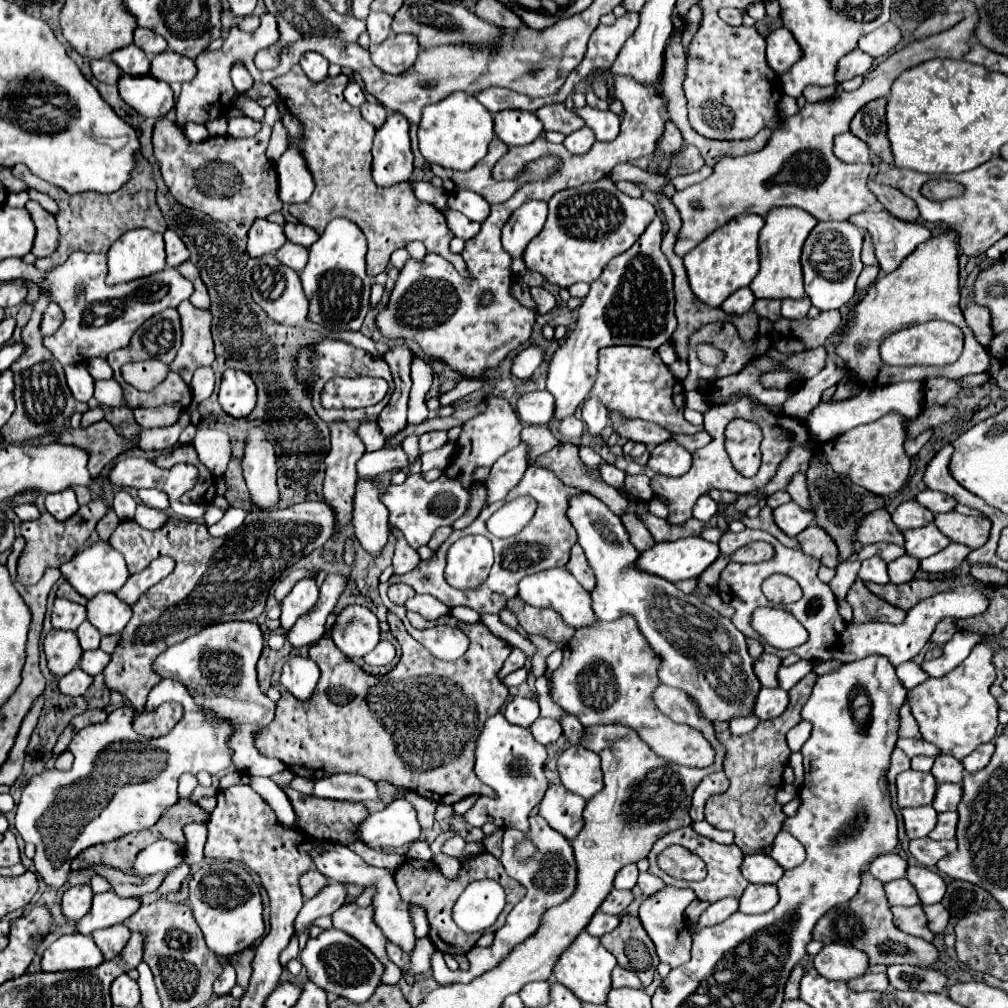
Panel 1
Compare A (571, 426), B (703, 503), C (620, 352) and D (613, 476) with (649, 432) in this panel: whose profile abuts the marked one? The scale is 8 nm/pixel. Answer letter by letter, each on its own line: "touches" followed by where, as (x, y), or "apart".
A: apart
B: apart
C: touches (641, 420)
D: apart

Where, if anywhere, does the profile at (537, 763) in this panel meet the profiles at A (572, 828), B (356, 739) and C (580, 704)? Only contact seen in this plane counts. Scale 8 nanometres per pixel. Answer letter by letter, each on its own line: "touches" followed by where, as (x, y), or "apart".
A: touches (543, 796)
B: touches (474, 762)
C: apart

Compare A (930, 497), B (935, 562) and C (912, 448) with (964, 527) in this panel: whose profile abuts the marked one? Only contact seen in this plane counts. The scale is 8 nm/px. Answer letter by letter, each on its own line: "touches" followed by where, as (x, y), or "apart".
A: touches (944, 512)
B: touches (962, 544)
C: apart

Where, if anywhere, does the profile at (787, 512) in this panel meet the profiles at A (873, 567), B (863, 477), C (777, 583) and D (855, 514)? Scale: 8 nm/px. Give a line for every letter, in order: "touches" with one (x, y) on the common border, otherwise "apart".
A: apart
B: apart
C: apart
D: touches (813, 515)

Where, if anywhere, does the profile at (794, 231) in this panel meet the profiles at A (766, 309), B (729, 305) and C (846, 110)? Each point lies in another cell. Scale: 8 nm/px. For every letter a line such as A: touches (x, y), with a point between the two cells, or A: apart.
A: touches (769, 299)
B: touches (752, 293)
C: touches (793, 207)

